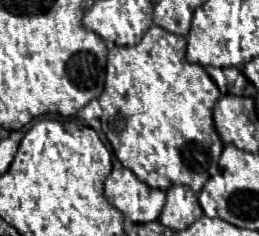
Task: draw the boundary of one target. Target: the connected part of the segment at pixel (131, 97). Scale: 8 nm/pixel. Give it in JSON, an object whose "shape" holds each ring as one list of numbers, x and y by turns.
{"shape":[[152,26,140,44,114,46,108,52,106,84,98,98,104,110,100,118,102,132,122,166,132,170,150,188,168,190,174,184,184,184,194,192,200,192,204,182,218,172,218,158,224,148,212,120,212,108,220,97,216,82,206,74,206,70,200,64,190,64,186,60,186,38,170,34,160,26]]}

